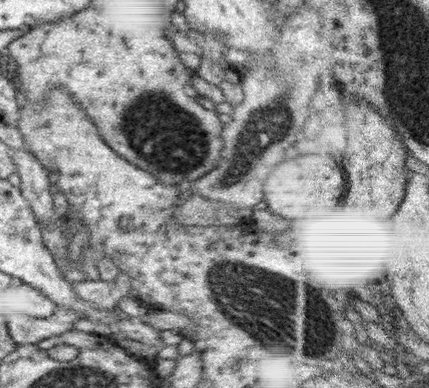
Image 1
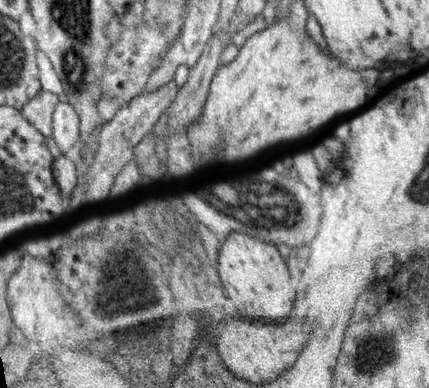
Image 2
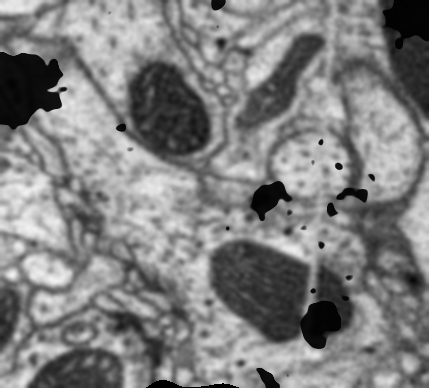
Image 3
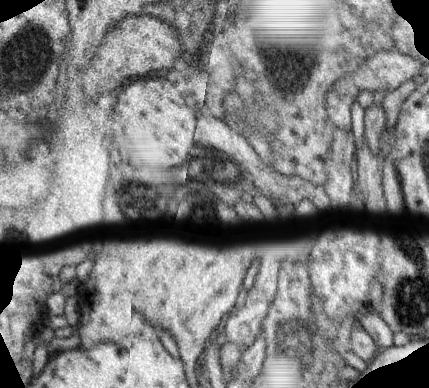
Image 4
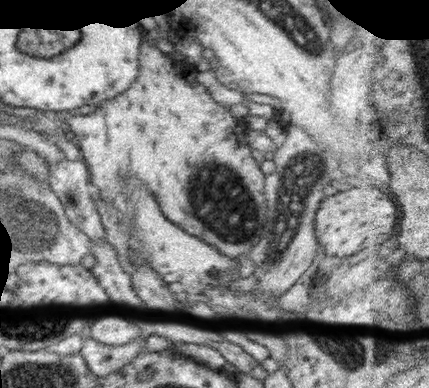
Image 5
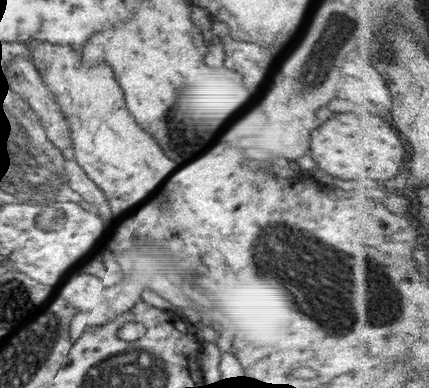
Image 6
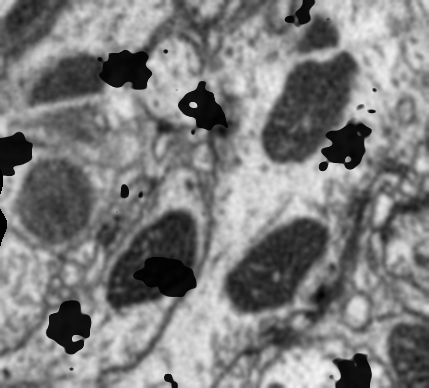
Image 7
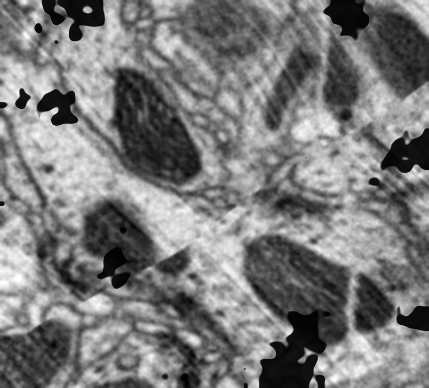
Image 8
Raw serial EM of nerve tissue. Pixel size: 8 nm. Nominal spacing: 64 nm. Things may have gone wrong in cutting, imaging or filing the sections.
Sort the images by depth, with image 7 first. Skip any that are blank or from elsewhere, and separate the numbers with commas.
7, 8, 6, 3, 1, 5, 4, 2

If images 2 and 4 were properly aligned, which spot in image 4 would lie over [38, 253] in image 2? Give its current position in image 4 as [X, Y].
[376, 49]

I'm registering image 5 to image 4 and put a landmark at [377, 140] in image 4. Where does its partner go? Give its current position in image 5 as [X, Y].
[232, 357]

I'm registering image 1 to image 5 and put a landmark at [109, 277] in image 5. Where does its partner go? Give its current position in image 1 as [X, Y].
[41, 202]

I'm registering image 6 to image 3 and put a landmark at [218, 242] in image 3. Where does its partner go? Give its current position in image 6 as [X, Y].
[258, 229]

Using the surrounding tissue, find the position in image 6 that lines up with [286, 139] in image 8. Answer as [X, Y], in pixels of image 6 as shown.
[332, 95]

